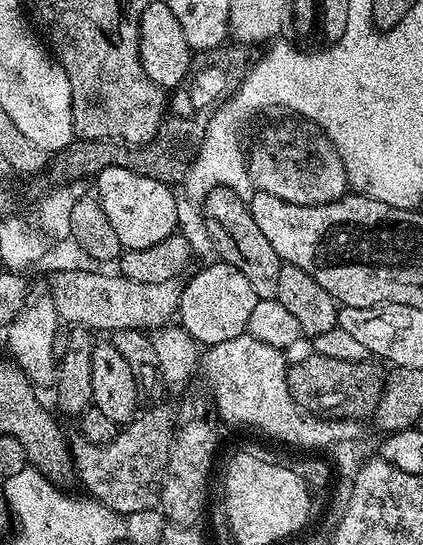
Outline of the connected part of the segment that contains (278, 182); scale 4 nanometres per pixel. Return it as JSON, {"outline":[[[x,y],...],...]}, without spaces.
{"outline":[[[288,118],[268,125],[258,136],[252,148],[249,147],[246,163],[252,187],[255,191],[271,194],[274,198],[292,205],[324,205],[340,200],[348,192],[348,175],[338,152],[334,150],[319,124],[302,118]]]}

